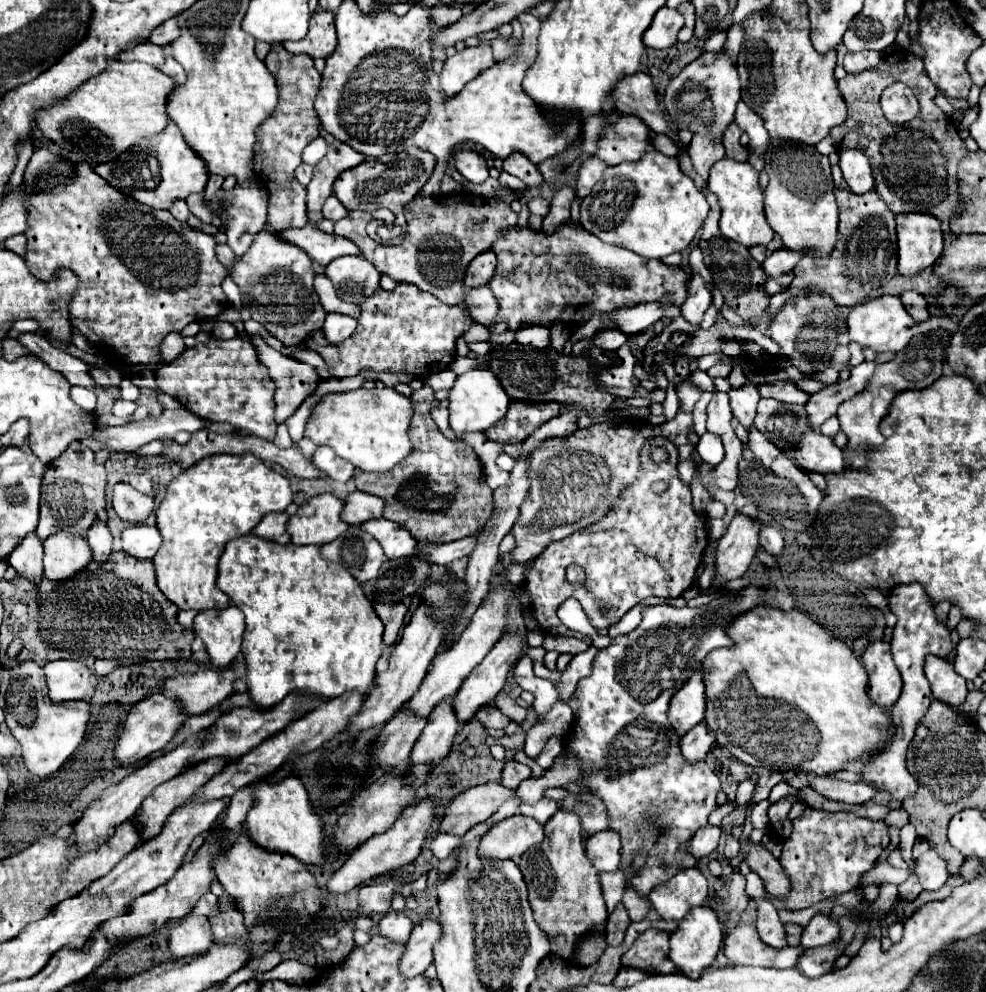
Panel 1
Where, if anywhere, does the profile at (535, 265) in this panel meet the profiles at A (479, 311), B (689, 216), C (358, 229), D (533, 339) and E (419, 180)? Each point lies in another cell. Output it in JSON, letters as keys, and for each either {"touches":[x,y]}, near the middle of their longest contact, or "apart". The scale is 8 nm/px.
{"A":{"touches":[496,304]},"B":{"touches":[616,245]},"C":{"touches":[501,234]},"D":{"touches":[541,325]},"E":"apart"}

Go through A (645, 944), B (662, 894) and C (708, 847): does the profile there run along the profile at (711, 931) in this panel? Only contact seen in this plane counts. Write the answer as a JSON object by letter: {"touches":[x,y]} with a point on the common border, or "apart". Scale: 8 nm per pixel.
{"A":{"touches":[669,956]},"B":{"touches":[690,909]},"C":"apart"}

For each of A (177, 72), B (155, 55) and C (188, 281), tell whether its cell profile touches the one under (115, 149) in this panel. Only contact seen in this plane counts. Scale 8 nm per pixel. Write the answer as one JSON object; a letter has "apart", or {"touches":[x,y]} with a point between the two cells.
{"A":{"touches":[168,76]},"B":{"touches":[138,61]},"C":{"touches":[88,162]}}

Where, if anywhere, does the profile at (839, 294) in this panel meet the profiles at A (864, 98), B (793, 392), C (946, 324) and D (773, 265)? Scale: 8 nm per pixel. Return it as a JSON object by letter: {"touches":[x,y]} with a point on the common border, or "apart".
{"A":{"touches":[884,201]},"B":"apart","C":{"touches":[862,301]},"D":{"touches":[797,262]}}

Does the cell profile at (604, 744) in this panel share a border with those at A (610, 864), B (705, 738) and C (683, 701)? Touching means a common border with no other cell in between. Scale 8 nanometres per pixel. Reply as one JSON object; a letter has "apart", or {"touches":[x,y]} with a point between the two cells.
{"A":{"touches":[620,845]},"B":{"touches":[683,756]},"C":{"touches":[667,716]}}

